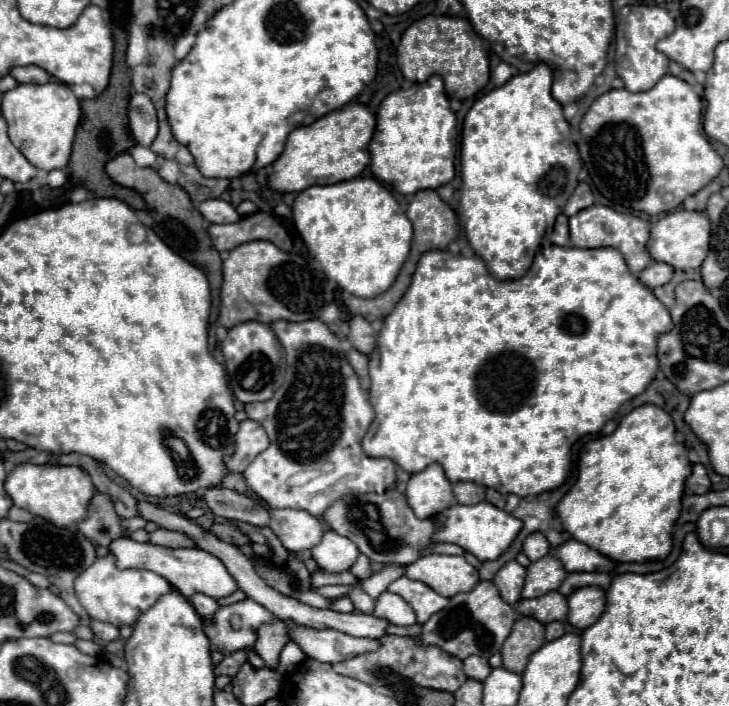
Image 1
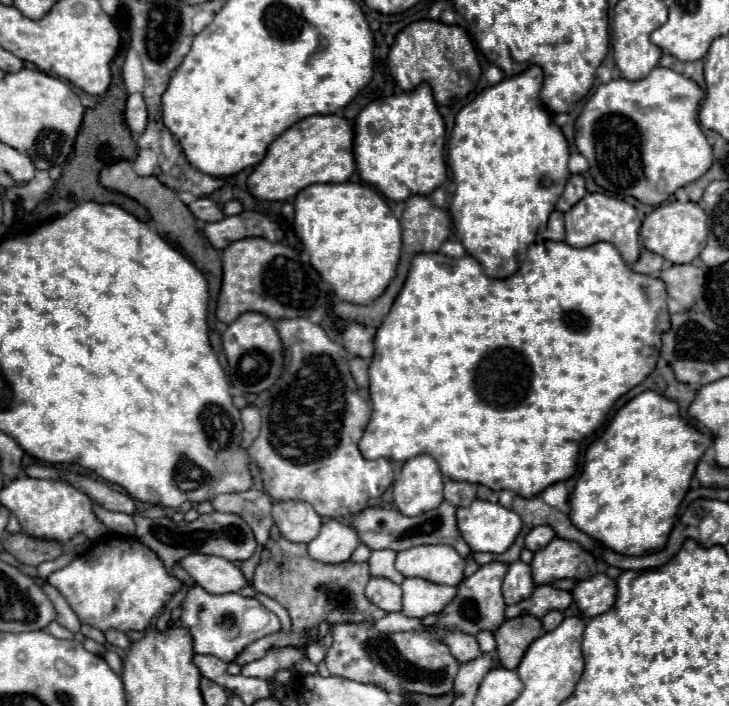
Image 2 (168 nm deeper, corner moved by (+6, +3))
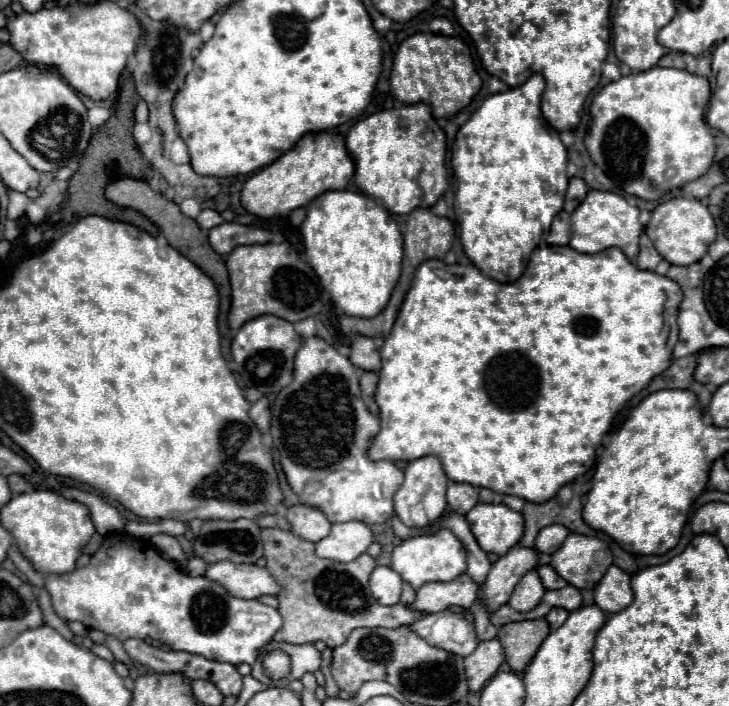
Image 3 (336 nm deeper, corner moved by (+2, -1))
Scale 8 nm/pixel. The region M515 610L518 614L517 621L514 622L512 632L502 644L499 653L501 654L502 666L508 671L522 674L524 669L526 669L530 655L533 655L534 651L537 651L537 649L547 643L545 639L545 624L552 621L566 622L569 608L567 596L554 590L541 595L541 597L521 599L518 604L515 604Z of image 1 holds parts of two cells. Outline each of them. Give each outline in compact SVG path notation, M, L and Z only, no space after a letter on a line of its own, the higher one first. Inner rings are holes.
M557 590L549 591L533 599L521 599L515 604L518 616L534 617L543 624L552 621L566 622L569 608L567 596L562 595Z
M518 616L510 635L500 650L502 666L513 673L522 674L530 655L546 644L545 624L534 617Z

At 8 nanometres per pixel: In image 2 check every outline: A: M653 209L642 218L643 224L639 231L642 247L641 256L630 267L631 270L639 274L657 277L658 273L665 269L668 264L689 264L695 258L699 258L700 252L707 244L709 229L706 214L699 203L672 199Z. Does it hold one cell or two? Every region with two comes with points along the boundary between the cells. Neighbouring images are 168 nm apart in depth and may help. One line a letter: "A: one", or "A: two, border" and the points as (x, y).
A: two, border (642, 249), (645, 248), (659, 254), (668, 263)

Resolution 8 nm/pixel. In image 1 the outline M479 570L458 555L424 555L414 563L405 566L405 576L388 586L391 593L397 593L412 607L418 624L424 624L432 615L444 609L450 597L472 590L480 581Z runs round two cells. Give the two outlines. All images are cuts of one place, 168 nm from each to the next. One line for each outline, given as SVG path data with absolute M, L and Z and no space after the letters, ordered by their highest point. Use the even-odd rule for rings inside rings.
M424 555L405 566L405 577L422 581L444 597L472 590L481 580L479 570L458 555Z
M405 576L400 577L397 581L393 581L388 586L387 591L397 593L407 601L416 615L418 624L426 623L432 615L444 609L450 601L449 597L436 593L426 583L408 579Z

